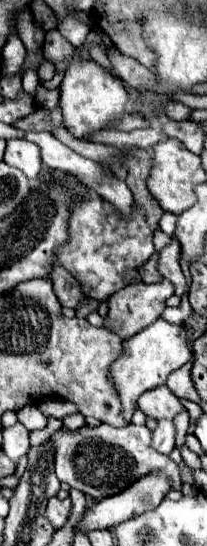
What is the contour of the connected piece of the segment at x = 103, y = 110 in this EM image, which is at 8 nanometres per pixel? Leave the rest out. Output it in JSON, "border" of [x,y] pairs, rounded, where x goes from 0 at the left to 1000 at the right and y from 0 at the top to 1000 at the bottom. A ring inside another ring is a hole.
{"border":[[[338,110],[319,139],[290,154],[290,201],[319,238],[396,256],[425,245],[522,234],[531,223],[570,220],[618,190],[618,168],[580,143],[512,132],[454,110]]]}

